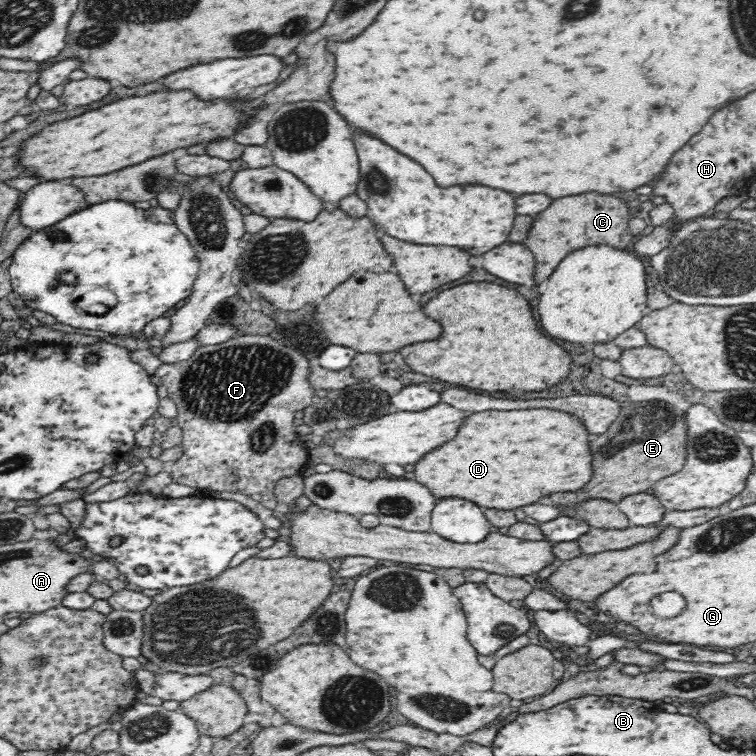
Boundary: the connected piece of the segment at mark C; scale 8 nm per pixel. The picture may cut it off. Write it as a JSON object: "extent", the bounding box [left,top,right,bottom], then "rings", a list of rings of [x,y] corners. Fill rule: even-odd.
{"extent":[525,192,637,284],"rings":[[[596,192],[588,194],[578,194],[578,196],[564,196],[560,200],[554,200],[550,208],[546,208],[534,222],[528,238],[525,240],[526,246],[535,256],[535,276],[536,284],[546,280],[554,268],[568,256],[568,252],[576,249],[586,248],[592,244],[608,245],[616,249],[624,249],[637,237],[628,228],[630,222],[629,204],[633,200],[622,200],[631,198],[614,194],[612,196],[602,196]]]}

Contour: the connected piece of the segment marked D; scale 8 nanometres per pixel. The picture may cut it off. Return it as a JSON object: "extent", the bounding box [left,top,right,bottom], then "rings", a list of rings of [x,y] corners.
{"extent":[412,410,592,510],"rings":[[[488,410],[472,414],[464,420],[458,436],[452,442],[432,450],[415,462],[412,470],[414,481],[432,490],[436,500],[448,496],[460,496],[476,502],[479,507],[514,510],[538,502],[542,496],[554,492],[574,492],[590,482],[592,476],[592,456],[588,446],[588,432],[578,422],[578,418],[558,412],[558,410]]]}

